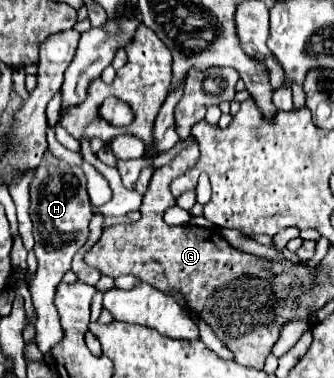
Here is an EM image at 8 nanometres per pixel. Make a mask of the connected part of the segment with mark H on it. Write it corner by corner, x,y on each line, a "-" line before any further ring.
45,150
45,156
41,164
35,168
35,178
29,184
29,216
33,222
33,238
35,238
35,256
39,262
37,274
29,284
29,292
33,298
33,306
37,312
37,324
35,324
35,342
39,350
45,354
49,352
61,338
61,322
57,308
53,304
57,284
61,282
63,274
71,270
71,260
75,252
85,244
89,234
89,222
91,222
91,202
85,190
85,174
79,166
71,166
51,154
51,150

